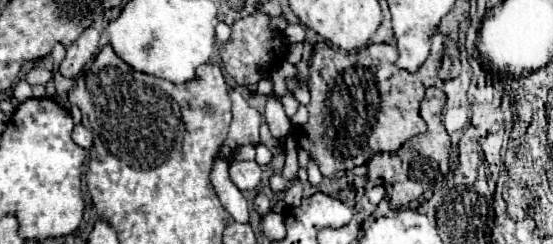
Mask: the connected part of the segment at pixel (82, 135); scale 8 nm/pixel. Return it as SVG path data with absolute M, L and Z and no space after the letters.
M76 124L76 126L74 126L72 140L74 140L78 146L86 148L86 150L92 148L92 136L90 136L90 130L88 130L86 126L82 126L82 124Z

